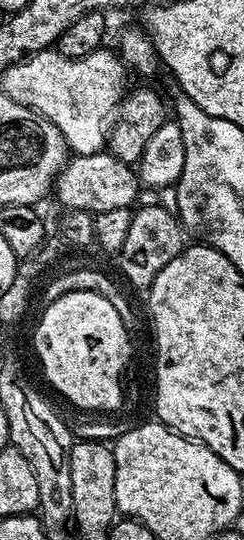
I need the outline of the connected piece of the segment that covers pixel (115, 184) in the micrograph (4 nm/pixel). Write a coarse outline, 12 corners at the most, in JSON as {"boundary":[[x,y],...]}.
{"boundary":[[79,154],[59,172],[58,202],[97,216],[133,207],[137,169]]}

